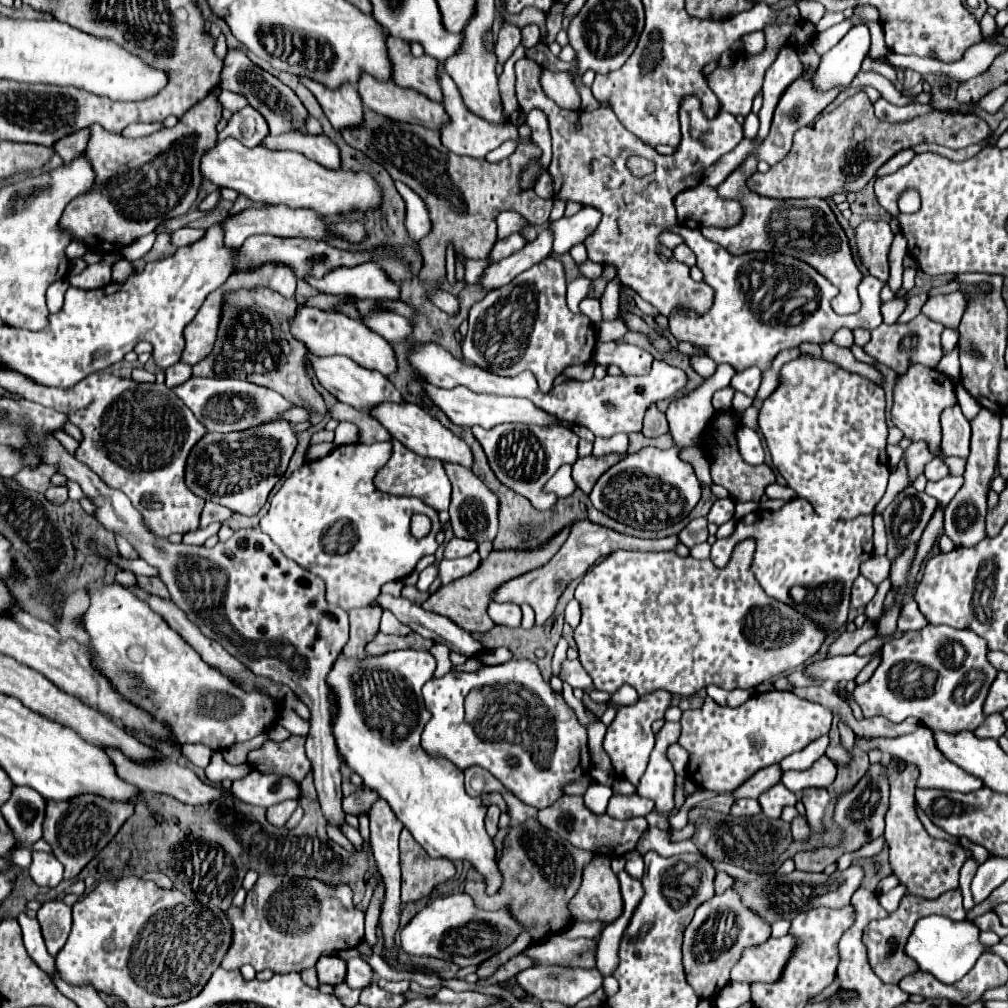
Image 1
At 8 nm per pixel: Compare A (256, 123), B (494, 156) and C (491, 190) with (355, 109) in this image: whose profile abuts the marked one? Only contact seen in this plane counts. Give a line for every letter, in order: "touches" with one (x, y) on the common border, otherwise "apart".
A: apart
B: apart
C: touches (358, 124)

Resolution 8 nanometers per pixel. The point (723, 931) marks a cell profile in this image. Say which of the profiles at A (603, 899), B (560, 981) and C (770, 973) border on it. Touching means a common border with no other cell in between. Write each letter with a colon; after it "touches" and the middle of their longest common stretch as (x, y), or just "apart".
A: apart
B: apart
C: touches (742, 954)

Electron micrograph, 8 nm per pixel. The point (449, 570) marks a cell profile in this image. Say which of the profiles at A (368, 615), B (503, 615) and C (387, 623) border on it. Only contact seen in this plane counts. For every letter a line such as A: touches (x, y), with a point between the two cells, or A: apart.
A: apart
B: apart
C: apart

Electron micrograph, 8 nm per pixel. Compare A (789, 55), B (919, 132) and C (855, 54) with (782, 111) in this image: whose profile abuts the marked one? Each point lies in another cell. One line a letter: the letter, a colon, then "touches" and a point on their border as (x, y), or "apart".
A: touches (775, 109)
B: touches (793, 137)
C: touches (820, 90)

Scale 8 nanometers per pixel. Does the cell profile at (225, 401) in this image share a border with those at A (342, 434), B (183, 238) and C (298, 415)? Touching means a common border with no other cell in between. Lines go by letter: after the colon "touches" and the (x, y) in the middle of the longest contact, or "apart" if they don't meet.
A: apart
B: apart
C: touches (285, 411)

